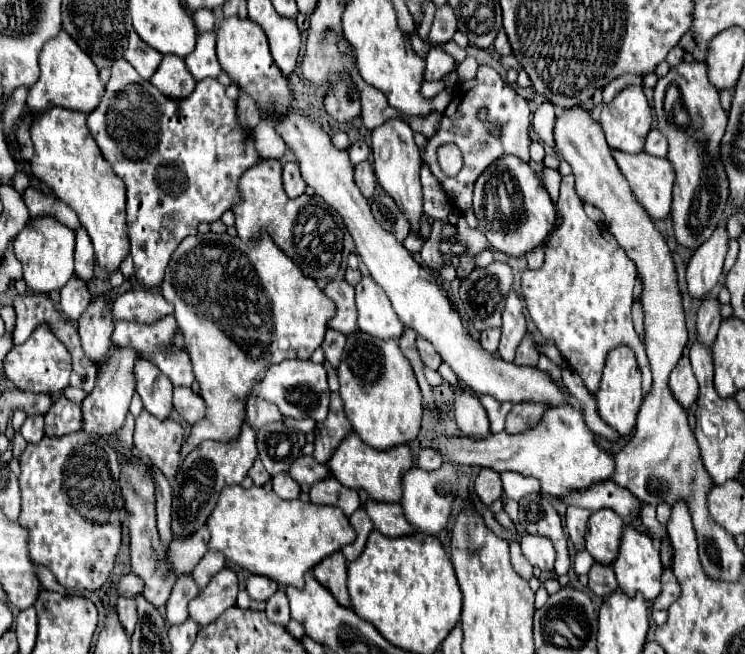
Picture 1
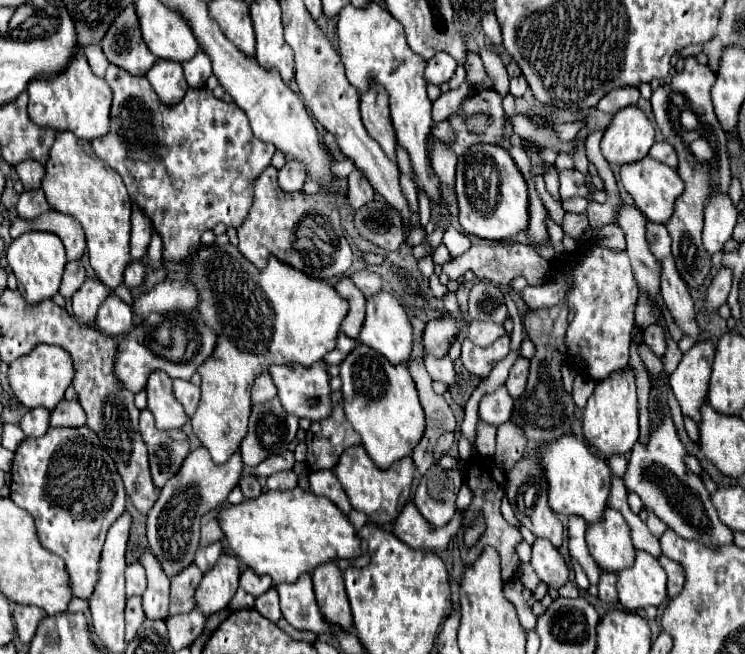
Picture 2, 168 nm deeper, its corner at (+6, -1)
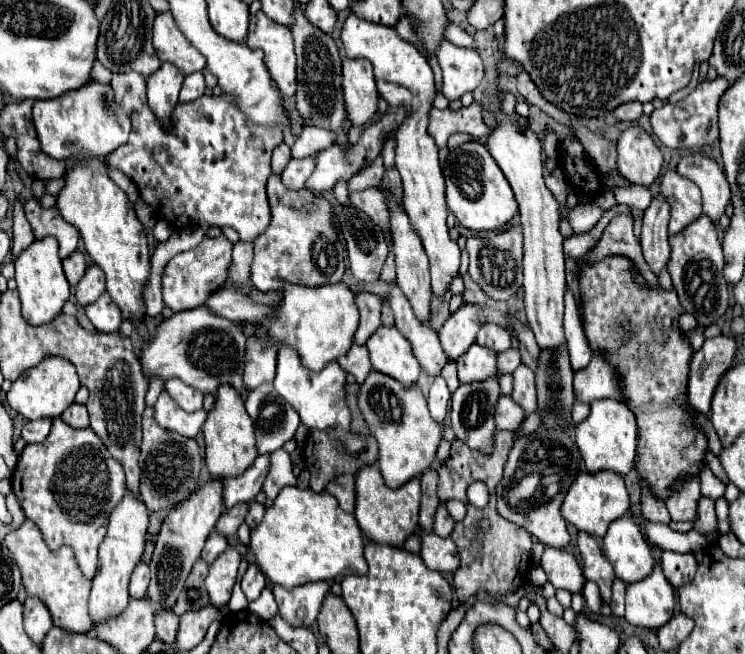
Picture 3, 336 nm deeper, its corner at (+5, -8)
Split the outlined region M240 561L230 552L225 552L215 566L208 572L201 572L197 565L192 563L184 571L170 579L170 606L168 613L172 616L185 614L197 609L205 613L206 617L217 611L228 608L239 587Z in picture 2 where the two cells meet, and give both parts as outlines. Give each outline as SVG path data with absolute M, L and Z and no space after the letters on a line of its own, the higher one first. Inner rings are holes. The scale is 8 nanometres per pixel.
M225 552L215 566L203 574L194 593L195 609L206 617L228 608L239 587L240 561Z
M192 563L184 571L170 579L170 606L168 613L172 616L185 614L195 609L194 593L201 583L204 572Z

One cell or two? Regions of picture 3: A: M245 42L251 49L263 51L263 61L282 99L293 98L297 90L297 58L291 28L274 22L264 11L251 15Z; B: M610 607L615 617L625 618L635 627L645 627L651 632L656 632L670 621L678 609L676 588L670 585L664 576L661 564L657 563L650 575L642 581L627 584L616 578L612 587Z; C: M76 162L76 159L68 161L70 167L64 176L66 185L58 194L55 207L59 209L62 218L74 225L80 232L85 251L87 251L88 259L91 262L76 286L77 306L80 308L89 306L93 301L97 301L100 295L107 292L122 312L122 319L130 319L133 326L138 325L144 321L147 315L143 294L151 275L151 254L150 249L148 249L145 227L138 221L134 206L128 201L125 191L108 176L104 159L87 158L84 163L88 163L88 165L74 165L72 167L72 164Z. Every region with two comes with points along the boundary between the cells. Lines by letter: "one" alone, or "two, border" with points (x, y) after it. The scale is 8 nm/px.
A: one
B: two, border (627, 584), (624, 593), (625, 617)
C: two, border (91, 262), (95, 262), (102, 269), (106, 291)

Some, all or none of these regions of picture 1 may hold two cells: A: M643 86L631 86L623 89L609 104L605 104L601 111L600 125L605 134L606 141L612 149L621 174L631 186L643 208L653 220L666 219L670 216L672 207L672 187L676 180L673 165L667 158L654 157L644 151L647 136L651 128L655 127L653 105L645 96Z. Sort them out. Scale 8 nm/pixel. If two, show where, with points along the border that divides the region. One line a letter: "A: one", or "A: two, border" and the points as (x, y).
A: two, border (612, 150), (632, 153), (643, 150)

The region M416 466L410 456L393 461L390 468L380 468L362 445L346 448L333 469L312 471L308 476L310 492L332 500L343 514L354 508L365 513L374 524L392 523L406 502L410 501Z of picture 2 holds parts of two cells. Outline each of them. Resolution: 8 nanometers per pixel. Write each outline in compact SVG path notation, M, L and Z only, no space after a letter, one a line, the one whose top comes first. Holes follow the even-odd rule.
M362 445L346 448L332 471L350 500L352 509L365 513L374 524L392 523L406 502L410 501L416 466L410 456L393 461L390 468L380 468Z
M332 469L312 471L308 476L310 492L332 500L343 514L350 514L352 507L341 483L335 477Z

